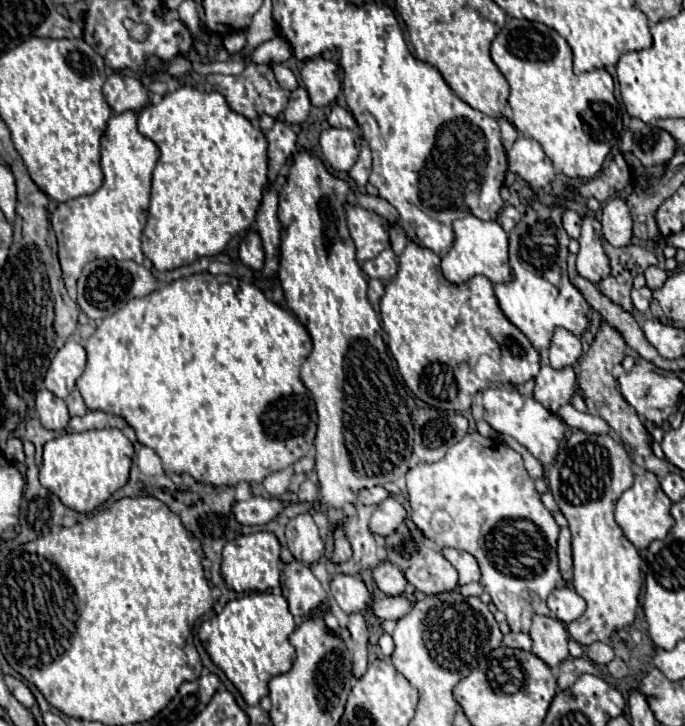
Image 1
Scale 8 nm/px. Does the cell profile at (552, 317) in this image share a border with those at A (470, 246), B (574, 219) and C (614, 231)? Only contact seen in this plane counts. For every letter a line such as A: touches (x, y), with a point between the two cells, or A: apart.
A: touches (508, 262)
B: touches (563, 226)
C: apart

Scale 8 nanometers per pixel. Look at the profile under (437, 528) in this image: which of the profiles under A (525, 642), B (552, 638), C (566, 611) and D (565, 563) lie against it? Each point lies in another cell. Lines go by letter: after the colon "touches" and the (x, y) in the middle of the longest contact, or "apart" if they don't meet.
A: touches (519, 632)
B: touches (533, 616)
C: touches (548, 595)
D: touches (557, 558)

